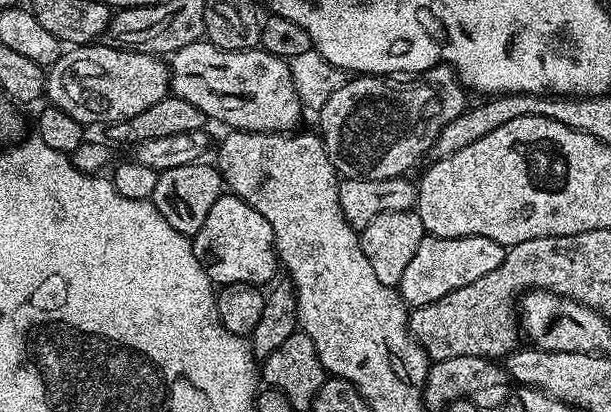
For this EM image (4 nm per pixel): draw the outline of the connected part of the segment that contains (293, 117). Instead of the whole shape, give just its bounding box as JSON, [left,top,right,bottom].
[169,41,304,132]

